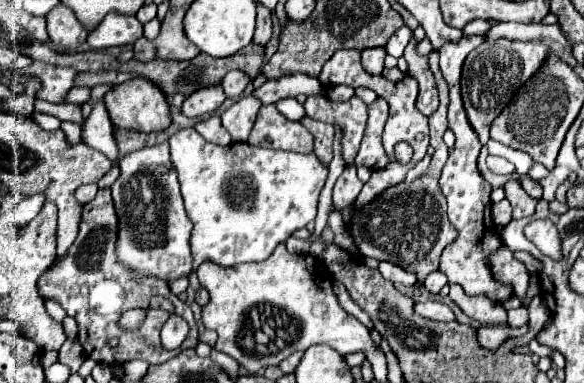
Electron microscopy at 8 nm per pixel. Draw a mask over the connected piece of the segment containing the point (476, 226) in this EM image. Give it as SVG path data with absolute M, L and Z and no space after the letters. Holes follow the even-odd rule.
M463 36L455 44L445 44L439 52L441 54L441 72L443 72L443 76L449 84L449 96L451 96L449 128L453 130L453 134L457 138L455 148L451 150L449 160L447 160L447 164L443 168L443 174L439 178L441 192L447 198L447 206L449 206L447 216L449 216L451 226L457 230L457 238L451 244L445 246L445 250L441 254L439 270L447 276L449 284L465 286L467 294L485 294L493 302L505 302L507 298L513 296L513 286L495 280L495 276L491 272L491 266L489 266L489 256L495 254L503 244L501 244L501 238L497 234L495 224L491 224L491 200L489 200L491 186L481 178L481 174L477 170L477 156L479 156L479 150L481 150L481 142L479 142L477 132L473 130L473 126L467 120L460 92L463 60L481 42L483 42L483 36ZM485 218L489 222L487 232L485 232Z

